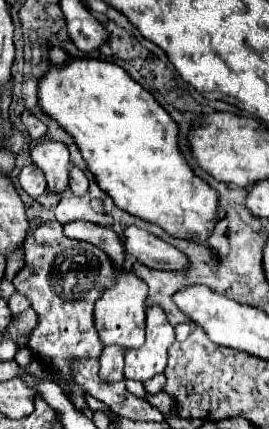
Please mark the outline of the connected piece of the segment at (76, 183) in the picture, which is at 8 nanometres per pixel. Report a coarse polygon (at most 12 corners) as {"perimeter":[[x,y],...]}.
{"perimeter":[[71,166],[71,192],[85,196],[89,180],[83,170]]}

